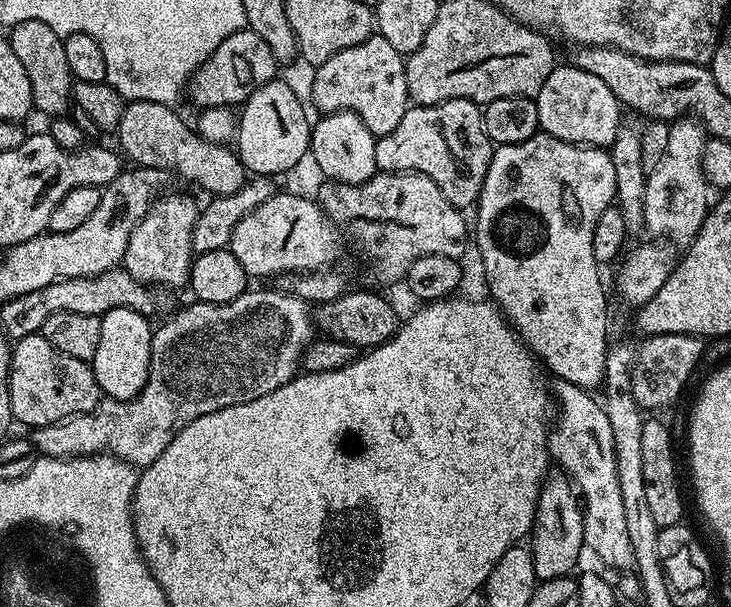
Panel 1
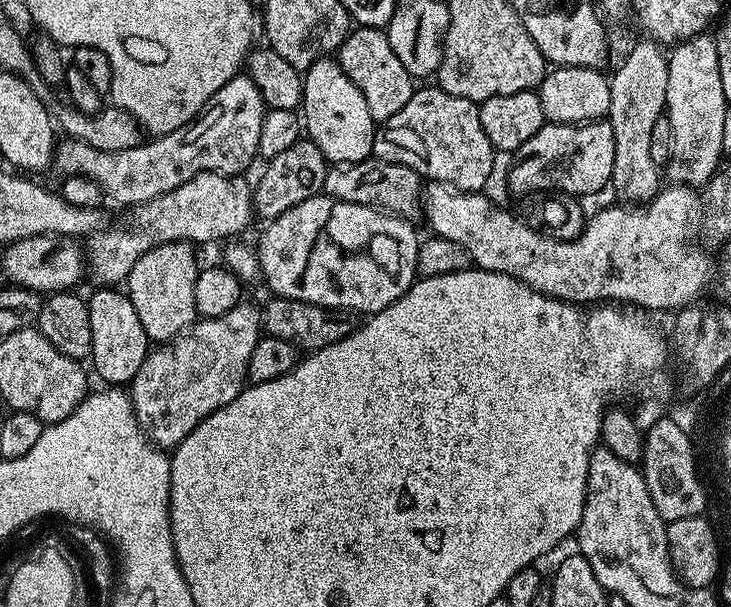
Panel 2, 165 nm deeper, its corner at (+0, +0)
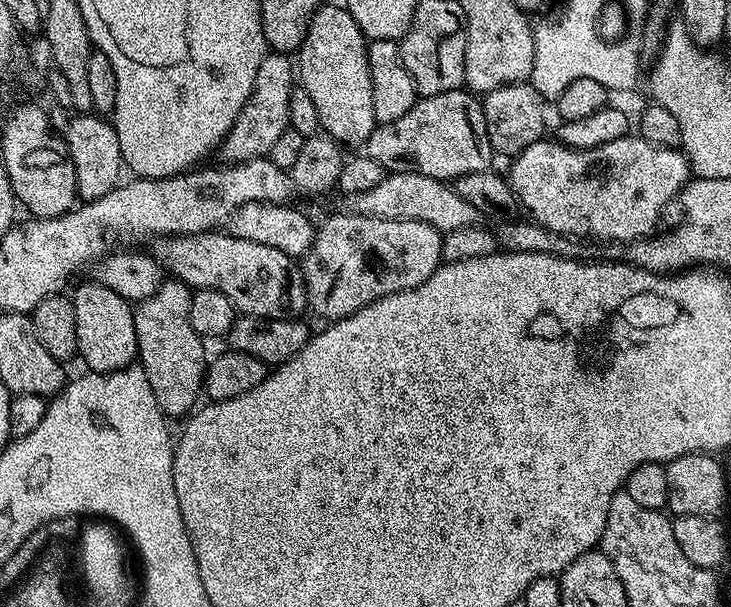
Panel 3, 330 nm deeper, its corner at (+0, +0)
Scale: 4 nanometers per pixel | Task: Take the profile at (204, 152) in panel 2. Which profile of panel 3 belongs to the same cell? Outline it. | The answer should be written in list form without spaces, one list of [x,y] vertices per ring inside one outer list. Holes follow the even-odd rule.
[[[269,51],[262,66],[258,70],[258,78],[254,78],[254,86],[246,106],[238,114],[234,126],[228,131],[228,136],[218,149],[221,161],[229,165],[241,164],[247,160],[259,160],[267,157],[270,146],[290,126],[290,98],[294,87],[294,64],[282,52]]]

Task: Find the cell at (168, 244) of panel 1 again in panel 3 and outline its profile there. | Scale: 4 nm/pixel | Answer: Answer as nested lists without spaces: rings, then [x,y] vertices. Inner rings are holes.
[[[175,278],[164,283],[150,294],[150,298],[135,305],[132,317],[136,331],[136,354],[139,367],[150,378],[150,390],[163,410],[165,417],[187,417],[197,407],[196,399],[202,396],[206,371],[205,341],[190,326],[190,302],[193,289]]]

